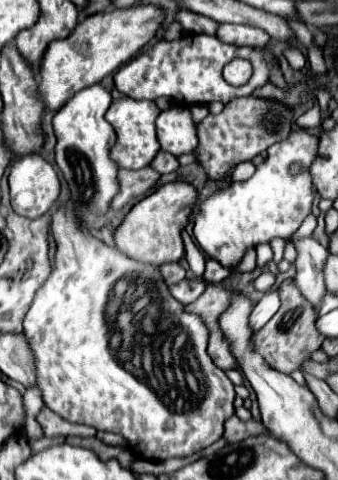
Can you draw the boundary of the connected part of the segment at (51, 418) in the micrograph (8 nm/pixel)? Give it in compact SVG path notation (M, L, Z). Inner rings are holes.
M42 407L36 421L40 423L42 431L48 437L56 437L56 435L82 435L82 437L92 437L96 435L96 429L90 425L78 425L78 423L70 423L66 419L62 419L60 415L56 415L52 409Z

